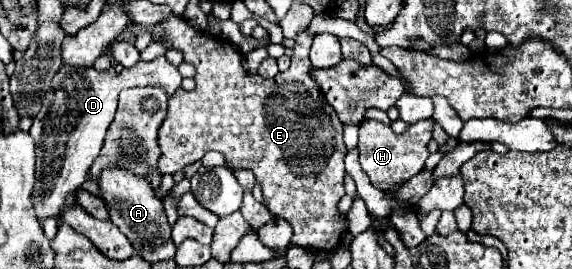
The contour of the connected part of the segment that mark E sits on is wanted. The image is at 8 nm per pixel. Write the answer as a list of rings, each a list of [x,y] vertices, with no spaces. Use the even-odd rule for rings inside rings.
[[[171,16],[159,26],[167,32],[167,40],[163,40],[163,44],[167,48],[181,50],[185,54],[185,62],[197,68],[195,90],[177,90],[169,98],[167,118],[161,124],[157,136],[161,148],[161,158],[157,162],[159,172],[175,174],[185,166],[201,160],[203,154],[207,154],[209,150],[217,150],[225,154],[229,168],[247,168],[255,174],[255,178],[263,186],[267,210],[273,216],[283,218],[291,224],[295,246],[323,252],[331,252],[333,248],[337,248],[341,236],[349,230],[347,216],[343,216],[337,208],[339,200],[345,196],[343,158],[347,154],[347,148],[343,144],[341,120],[335,116],[335,110],[327,104],[327,100],[323,100],[323,92],[319,92],[315,80],[311,80],[313,68],[309,64],[309,48],[313,34],[307,34],[307,30],[299,32],[291,54],[293,62],[287,72],[279,72],[275,78],[261,78],[259,74],[251,76],[243,70],[241,54],[229,42],[221,42],[221,38],[195,30],[183,18]]]

